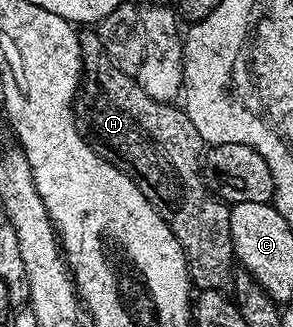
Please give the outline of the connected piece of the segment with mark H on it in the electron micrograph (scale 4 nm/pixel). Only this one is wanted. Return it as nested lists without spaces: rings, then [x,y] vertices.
[[[95,29],[79,31],[79,45],[83,58],[83,77],[79,94],[73,104],[75,128],[79,136],[90,143],[91,148],[109,165],[119,167],[145,193],[145,197],[167,222],[177,241],[187,252],[187,267],[191,271],[192,284],[199,291],[226,292],[234,284],[237,260],[233,237],[230,236],[231,207],[224,203],[205,178],[205,144],[186,110],[175,108],[171,103],[159,103],[145,89],[138,78],[126,75],[109,59]]]

